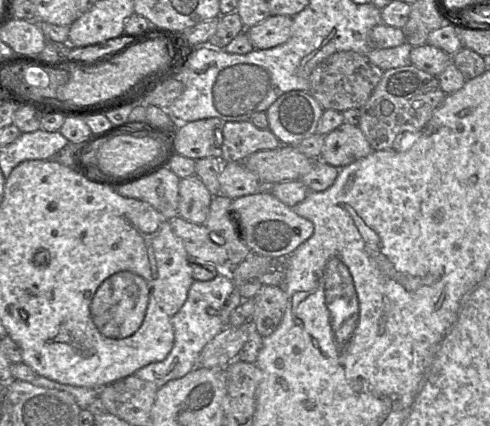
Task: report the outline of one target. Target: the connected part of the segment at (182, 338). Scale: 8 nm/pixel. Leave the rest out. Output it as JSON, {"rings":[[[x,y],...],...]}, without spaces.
{"rings":[[[222,268],[212,280],[194,280],[189,288],[185,303],[171,319],[174,329],[174,345],[170,353],[163,361],[150,363],[135,371],[134,375],[153,382],[160,388],[168,381],[181,378],[193,370],[204,346],[225,327],[220,318],[220,310],[233,289],[234,284],[231,276]]]}

